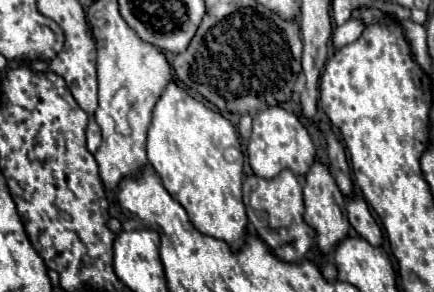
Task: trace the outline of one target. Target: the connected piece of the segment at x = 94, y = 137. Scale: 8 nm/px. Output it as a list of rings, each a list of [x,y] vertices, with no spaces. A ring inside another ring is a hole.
[[[89,121],[86,132],[86,146],[91,153],[95,153],[102,140],[100,127],[95,121]]]

